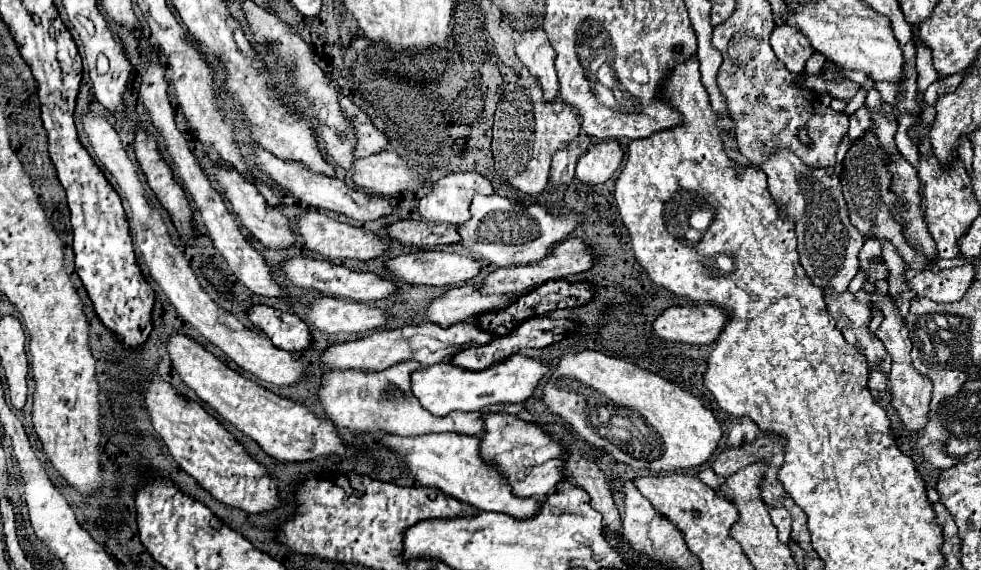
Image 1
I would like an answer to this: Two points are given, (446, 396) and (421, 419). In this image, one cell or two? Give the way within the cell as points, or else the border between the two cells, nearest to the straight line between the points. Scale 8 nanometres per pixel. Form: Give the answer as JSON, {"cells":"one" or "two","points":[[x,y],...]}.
{"cells":"two","points":[[423,367],[411,374],[410,391],[420,402],[420,405],[430,411],[432,415],[447,417],[457,412],[478,412],[483,408],[489,407]]}

